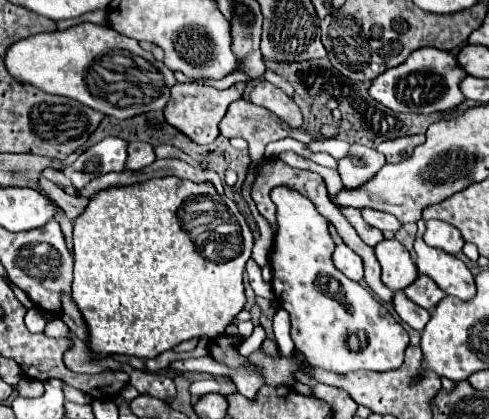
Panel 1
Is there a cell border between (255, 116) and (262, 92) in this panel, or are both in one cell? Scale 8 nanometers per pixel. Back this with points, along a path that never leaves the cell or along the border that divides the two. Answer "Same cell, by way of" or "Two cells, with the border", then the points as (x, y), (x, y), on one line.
Two cells, with the border (249, 99), (255, 105), (267, 108), (271, 113), (274, 113), (277, 117), (280, 117), (292, 129), (298, 128)

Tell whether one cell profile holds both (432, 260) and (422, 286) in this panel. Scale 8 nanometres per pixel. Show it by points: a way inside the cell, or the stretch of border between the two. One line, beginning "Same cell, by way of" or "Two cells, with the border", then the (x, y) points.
Two cells, with the border (420, 274), (428, 275), (439, 286), (439, 289), (446, 293), (446, 296)

